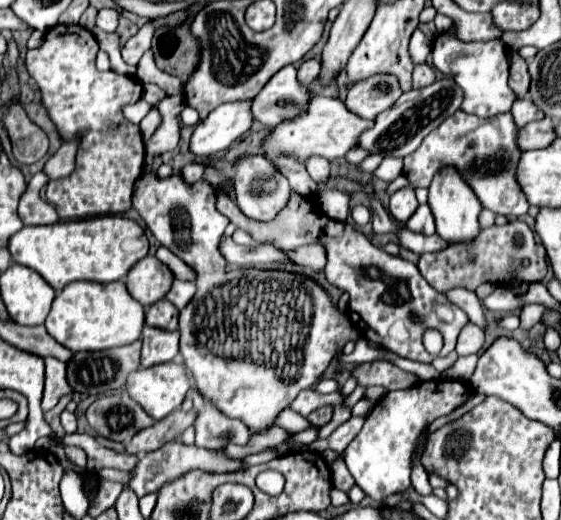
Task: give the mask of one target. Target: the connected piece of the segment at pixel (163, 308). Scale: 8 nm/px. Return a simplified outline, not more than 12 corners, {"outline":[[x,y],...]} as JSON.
{"outline":[[171,301],[147,307],[149,327],[179,329],[179,309]]}

